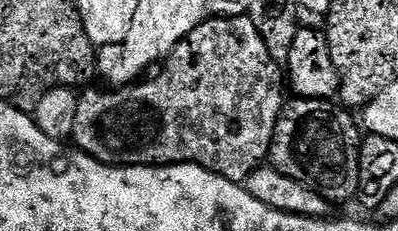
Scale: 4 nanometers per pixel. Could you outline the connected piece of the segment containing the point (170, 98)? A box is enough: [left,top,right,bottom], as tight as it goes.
[71,16,286,184]

